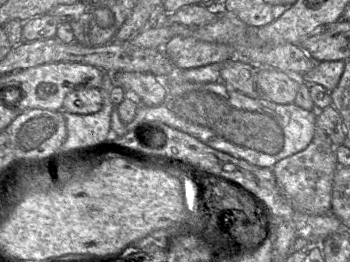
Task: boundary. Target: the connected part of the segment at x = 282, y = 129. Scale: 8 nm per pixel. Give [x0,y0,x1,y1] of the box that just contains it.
[110,77,318,168]

